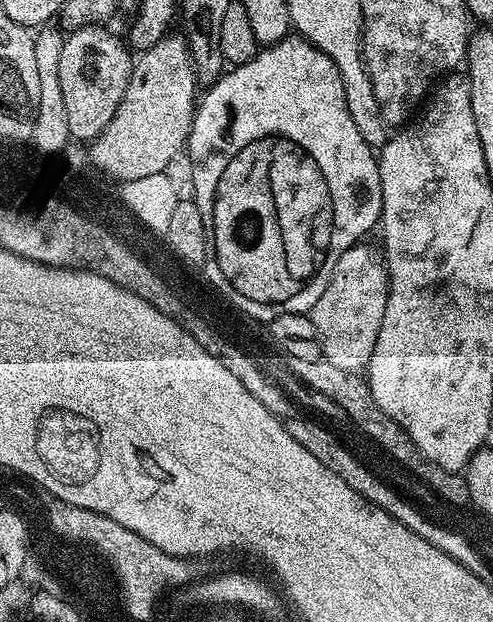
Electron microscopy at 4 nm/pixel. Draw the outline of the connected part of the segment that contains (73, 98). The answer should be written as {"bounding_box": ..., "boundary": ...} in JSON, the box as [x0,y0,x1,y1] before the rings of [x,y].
{"bounding_box":[59,24,135,143],"boundary":[[[100,24],[72,30],[65,37],[63,55],[59,55],[59,87],[63,87],[63,103],[67,103],[69,135],[77,143],[83,143],[79,141],[92,142],[104,131],[107,123],[111,123],[111,119],[127,91],[129,80],[133,74],[135,57],[130,46],[122,38],[121,42],[111,30],[105,28],[109,27]]]}

